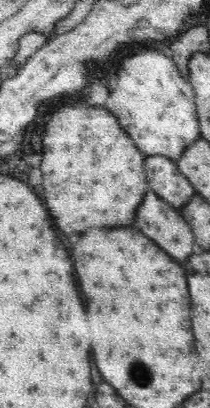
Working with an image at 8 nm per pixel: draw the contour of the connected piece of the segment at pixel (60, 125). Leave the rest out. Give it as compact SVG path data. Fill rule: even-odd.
M73 101L51 111L43 133L43 201L55 225L65 233L85 231L97 223L129 223L137 199L148 185L145 155L105 109Z

